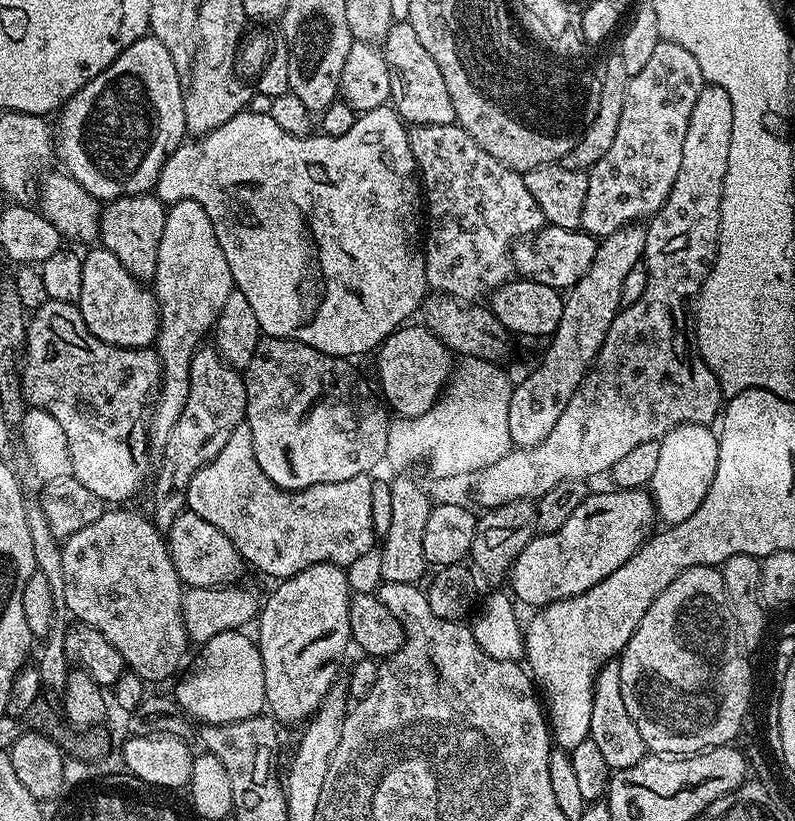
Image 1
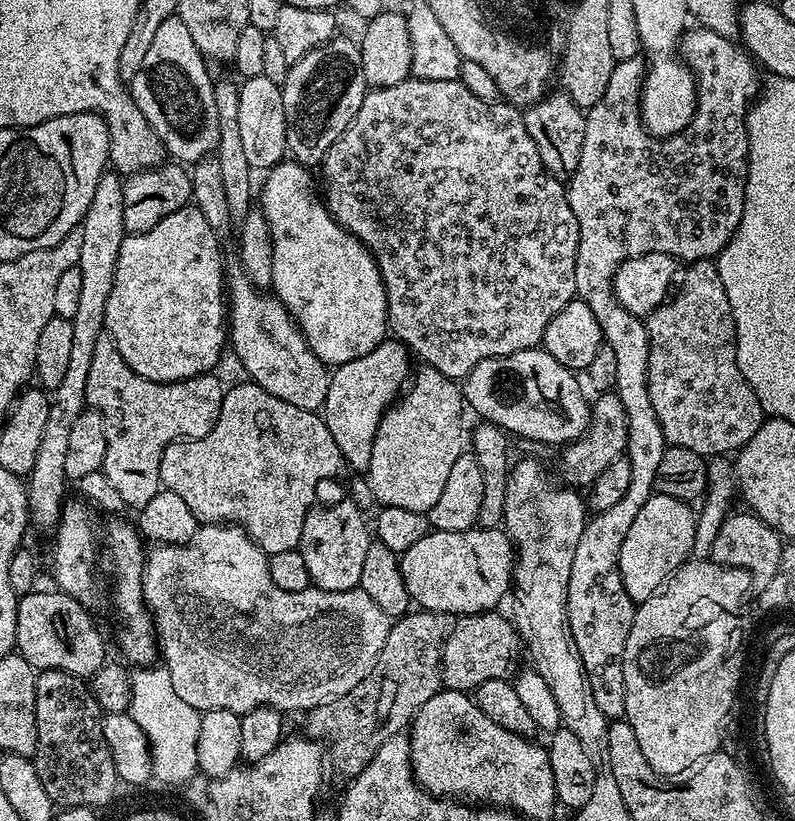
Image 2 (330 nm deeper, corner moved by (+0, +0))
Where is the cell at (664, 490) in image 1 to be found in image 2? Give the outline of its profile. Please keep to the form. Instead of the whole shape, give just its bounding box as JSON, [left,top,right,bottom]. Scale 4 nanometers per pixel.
[618,492,697,602]

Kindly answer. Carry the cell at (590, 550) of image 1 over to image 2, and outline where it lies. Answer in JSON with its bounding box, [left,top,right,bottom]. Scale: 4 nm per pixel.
[399,527,516,618]

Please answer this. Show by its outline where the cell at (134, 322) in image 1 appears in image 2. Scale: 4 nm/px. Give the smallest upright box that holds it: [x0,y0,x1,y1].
[104,206,226,384]

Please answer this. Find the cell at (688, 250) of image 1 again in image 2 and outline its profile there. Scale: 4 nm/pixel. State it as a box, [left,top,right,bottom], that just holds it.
[646,259,766,458]

